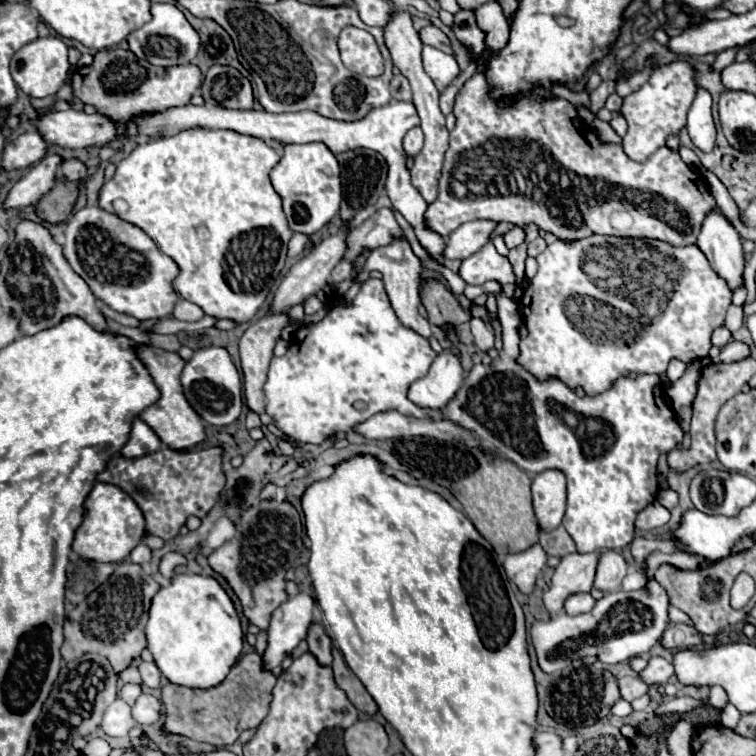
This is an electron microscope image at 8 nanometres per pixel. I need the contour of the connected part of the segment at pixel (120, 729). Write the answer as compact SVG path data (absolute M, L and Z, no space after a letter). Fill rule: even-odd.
M116 699L106 711L104 711L104 719L102 719L102 729L106 735L110 737L126 737L128 731L136 725L132 713L130 713L130 705L124 703L122 699Z

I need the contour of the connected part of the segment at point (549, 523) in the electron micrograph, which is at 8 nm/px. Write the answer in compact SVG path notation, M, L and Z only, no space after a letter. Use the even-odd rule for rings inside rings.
M546 469L532 481L534 513L540 527L550 531L562 523L566 511L566 477L560 469Z

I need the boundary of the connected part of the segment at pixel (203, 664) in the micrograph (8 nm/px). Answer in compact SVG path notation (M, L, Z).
M182 573L172 579L170 587L162 587L154 595L146 639L154 663L170 683L190 689L212 689L226 679L238 661L244 633L232 599L216 579Z

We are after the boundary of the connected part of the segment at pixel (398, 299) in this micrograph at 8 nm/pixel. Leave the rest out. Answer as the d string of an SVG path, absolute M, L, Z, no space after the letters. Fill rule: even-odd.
M400 239L400 243L392 243L392 245L388 245L388 247L378 247L376 251L372 251L364 263L362 272L356 276L354 281L363 282L367 280L369 273L372 273L374 269L382 273L382 279L384 279L384 285L386 285L386 293L388 293L390 305L392 305L392 309L394 309L398 321L400 321L404 327L416 331L418 335L430 339L430 337L432 337L430 323L428 323L428 319L424 319L424 317L418 313L418 305L420 305L418 289L420 289L422 263L420 263L418 257L412 253L408 241L406 241L406 239Z

